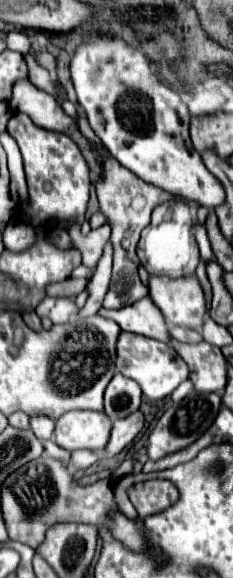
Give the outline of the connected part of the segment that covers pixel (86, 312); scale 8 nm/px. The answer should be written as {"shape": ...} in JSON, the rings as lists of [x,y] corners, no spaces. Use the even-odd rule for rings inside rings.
{"shape":[[[111,241],[103,247],[103,255],[97,263],[97,271],[95,275],[91,277],[89,285],[87,285],[87,303],[85,307],[77,313],[77,317],[93,317],[99,307],[101,307],[101,301],[105,297],[105,291],[109,287],[109,277],[111,277],[111,259],[113,259],[113,247],[111,247]]]}

